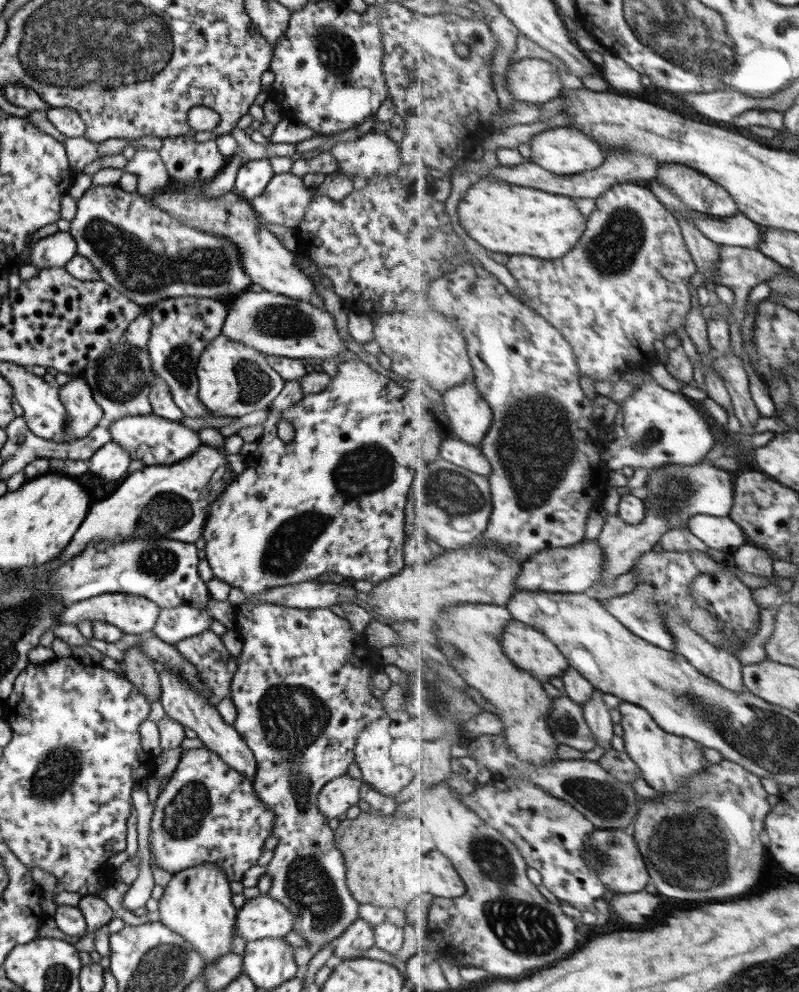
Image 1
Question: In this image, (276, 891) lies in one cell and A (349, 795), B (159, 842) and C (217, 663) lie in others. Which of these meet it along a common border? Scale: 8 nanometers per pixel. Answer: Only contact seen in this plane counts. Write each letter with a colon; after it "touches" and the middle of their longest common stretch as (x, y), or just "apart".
A: touches (319, 790)
B: touches (264, 805)
C: touches (232, 673)

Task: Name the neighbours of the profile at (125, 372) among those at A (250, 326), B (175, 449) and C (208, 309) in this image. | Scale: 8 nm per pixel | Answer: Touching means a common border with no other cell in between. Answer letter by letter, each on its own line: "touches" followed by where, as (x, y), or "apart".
A: apart
B: touches (128, 415)
C: touches (149, 362)

